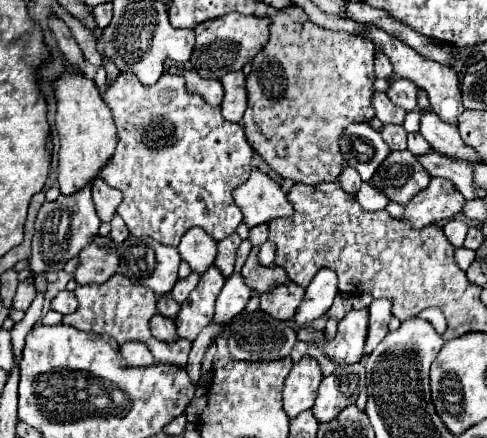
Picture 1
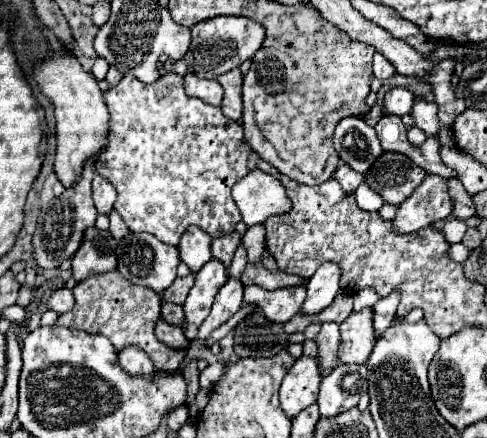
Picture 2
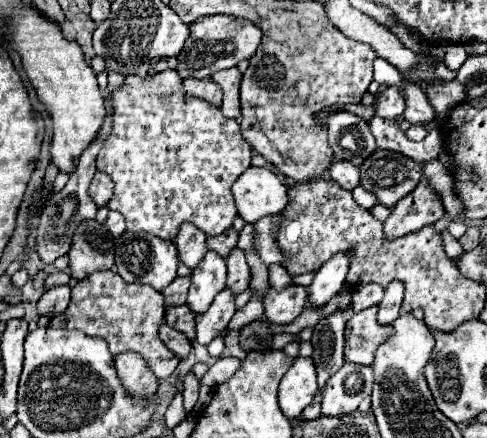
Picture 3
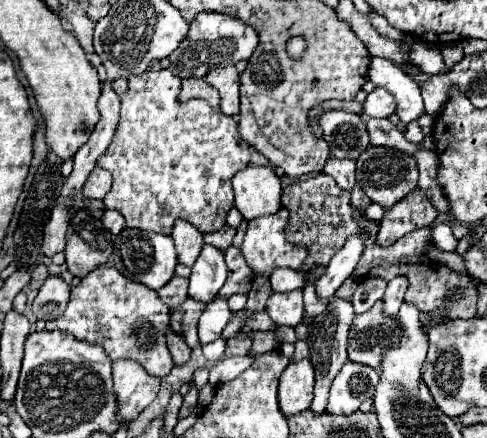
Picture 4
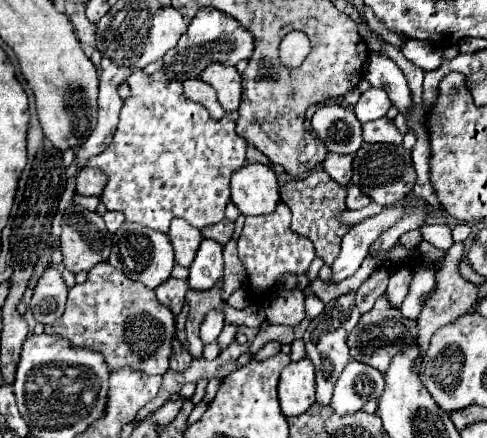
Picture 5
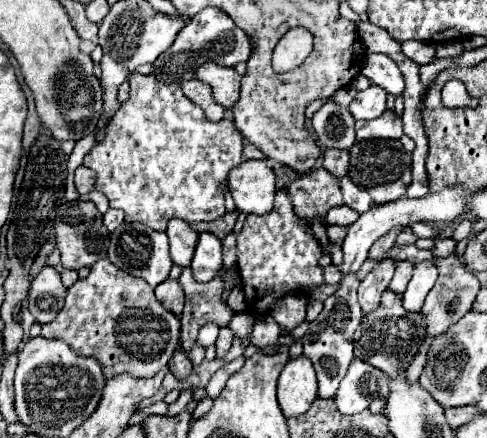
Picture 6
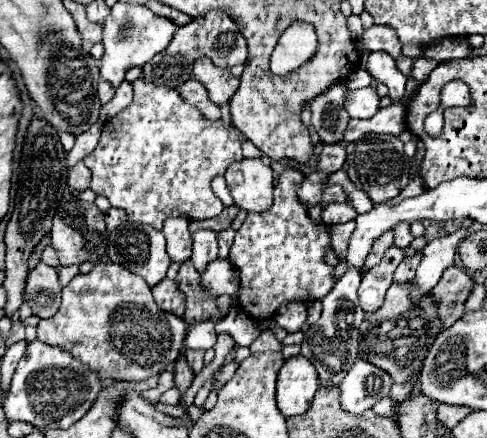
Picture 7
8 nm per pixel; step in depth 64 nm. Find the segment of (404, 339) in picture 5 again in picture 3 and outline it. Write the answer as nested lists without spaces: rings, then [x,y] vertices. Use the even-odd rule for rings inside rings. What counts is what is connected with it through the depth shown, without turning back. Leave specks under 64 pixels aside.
[[[376,306],[352,314],[346,328],[346,362],[372,366],[376,348],[382,344],[382,340],[388,340],[388,336],[392,336],[392,324],[380,324],[376,320]]]

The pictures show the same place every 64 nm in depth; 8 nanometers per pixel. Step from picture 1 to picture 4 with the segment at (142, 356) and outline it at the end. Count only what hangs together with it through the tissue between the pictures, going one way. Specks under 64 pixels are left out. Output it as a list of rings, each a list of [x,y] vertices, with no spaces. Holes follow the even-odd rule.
[[[118,360],[112,366],[112,378],[118,402],[116,420],[120,422],[132,422],[160,390],[160,378],[150,376],[134,360]]]

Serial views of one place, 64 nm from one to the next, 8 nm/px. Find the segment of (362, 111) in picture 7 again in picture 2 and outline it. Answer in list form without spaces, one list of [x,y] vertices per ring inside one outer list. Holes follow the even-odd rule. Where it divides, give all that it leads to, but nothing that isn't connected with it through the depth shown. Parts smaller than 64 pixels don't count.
[[[392,88],[384,96],[384,110],[386,110],[386,114],[404,116],[404,114],[410,112],[412,100],[414,100],[414,94],[410,90],[406,90],[406,88]]]

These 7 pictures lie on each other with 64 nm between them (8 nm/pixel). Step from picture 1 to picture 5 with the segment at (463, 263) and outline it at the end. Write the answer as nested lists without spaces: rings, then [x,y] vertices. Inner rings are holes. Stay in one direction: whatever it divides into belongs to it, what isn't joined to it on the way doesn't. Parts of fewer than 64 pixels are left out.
[[[422,224],[418,230],[424,240],[432,242],[434,246],[438,246],[442,250],[448,250],[454,244],[450,228],[446,224]]]

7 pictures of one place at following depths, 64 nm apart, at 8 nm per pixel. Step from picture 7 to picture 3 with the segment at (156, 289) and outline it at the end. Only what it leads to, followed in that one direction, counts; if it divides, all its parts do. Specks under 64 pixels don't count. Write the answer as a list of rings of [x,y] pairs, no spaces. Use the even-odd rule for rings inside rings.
[[[176,276],[176,280],[172,280],[172,284],[168,284],[168,286],[162,290],[162,296],[164,296],[166,306],[186,304],[188,286],[190,286],[190,278],[180,278],[180,276]]]

